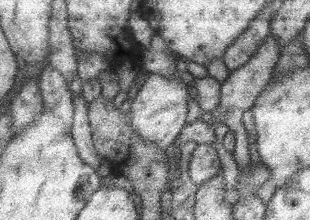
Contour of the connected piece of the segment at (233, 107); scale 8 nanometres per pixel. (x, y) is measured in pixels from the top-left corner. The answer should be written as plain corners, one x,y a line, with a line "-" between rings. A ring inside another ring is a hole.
267,35
265,41
255,49
255,53
249,57
247,63
228,73
225,80
220,84
219,100
215,110
204,116
206,121
209,122
209,127
215,128
218,123
225,124
228,126
228,130
235,134
235,148
233,147
232,156
237,164
251,162
249,150
247,150
247,133
241,123
241,116
244,110
253,106
258,93
270,81
272,67
277,60
279,49
279,45
273,39
273,35

